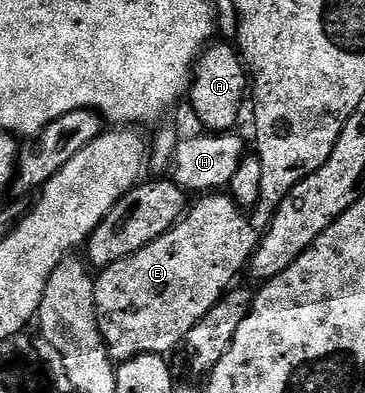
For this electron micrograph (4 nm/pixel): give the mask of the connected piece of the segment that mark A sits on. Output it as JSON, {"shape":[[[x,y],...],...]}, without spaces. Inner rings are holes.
{"shape":[[[232,43],[208,45],[207,51],[198,59],[193,74],[187,104],[193,107],[193,116],[202,124],[206,133],[232,133],[241,120],[241,107],[246,107],[247,93],[251,80],[247,75],[246,65],[241,59],[240,51]]]}

